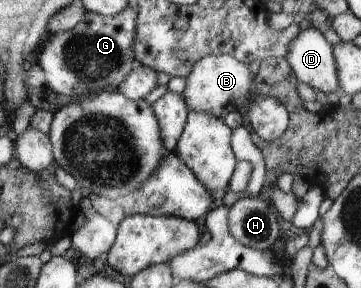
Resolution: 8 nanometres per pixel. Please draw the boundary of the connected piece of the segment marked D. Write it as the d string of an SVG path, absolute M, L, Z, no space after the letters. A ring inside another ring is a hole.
M314 27L300 30L289 43L285 58L299 82L325 94L337 90L337 67L332 45L321 31Z

